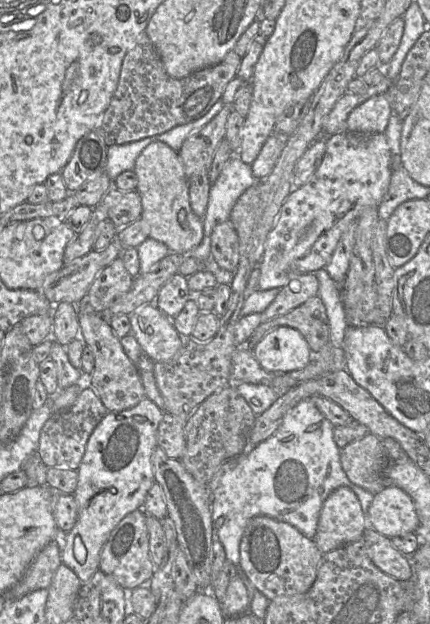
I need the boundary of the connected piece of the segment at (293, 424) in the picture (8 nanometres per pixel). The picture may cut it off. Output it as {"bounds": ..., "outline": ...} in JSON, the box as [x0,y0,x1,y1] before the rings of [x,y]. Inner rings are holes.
{"bounds":[212,399,374,602],"outline":[[[304,399],[286,414],[283,422],[271,437],[250,448],[246,453],[231,459],[236,460],[235,464],[221,476],[218,487],[212,492],[213,528],[224,547],[227,560],[235,565],[237,575],[246,585],[250,602],[258,590],[240,567],[240,542],[250,519],[256,516],[269,516],[294,526],[306,537],[314,539],[325,500],[337,488],[344,486],[356,494],[363,512],[368,515],[374,494],[348,479],[342,468],[340,450],[334,440],[333,424],[311,399]]]}

